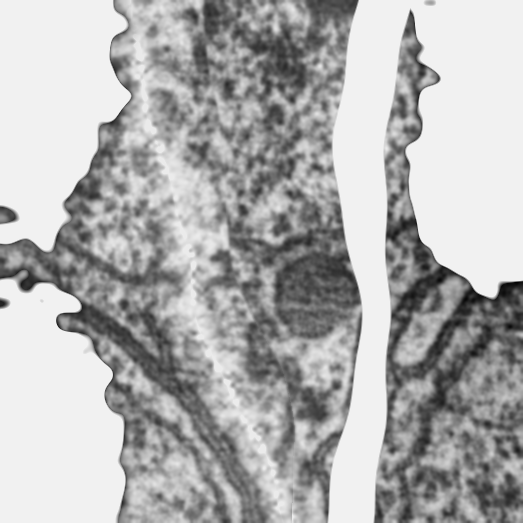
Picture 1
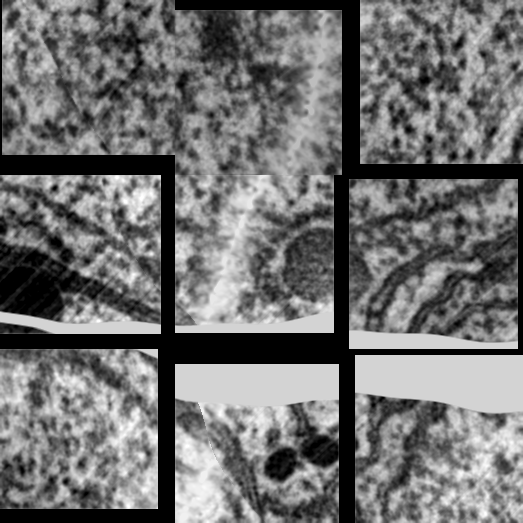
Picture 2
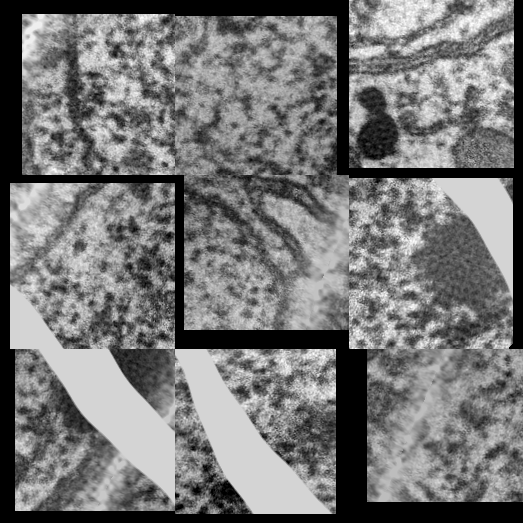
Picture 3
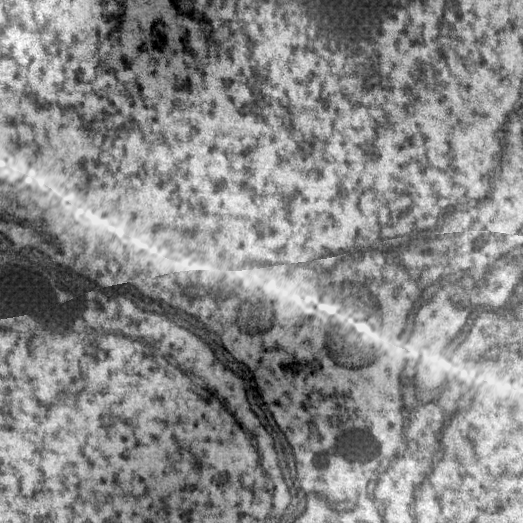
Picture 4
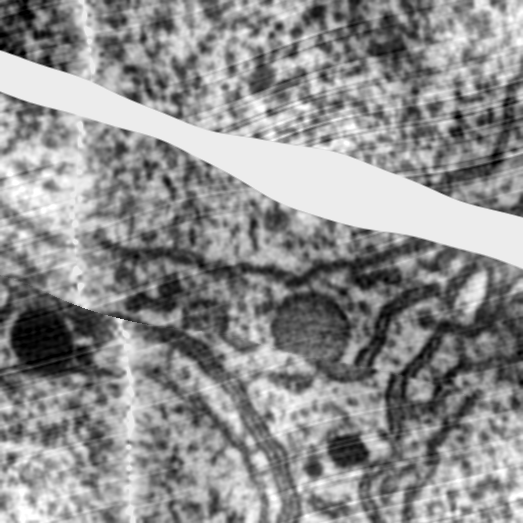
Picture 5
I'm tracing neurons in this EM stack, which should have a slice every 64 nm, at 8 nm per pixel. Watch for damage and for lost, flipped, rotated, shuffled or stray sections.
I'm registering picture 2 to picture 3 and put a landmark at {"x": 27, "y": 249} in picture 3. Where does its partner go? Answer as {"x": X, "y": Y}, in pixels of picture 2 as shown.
{"x": 73, "y": 227}

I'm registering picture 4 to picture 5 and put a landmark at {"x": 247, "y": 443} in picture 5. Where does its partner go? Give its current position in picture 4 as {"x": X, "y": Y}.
{"x": 257, "y": 431}

